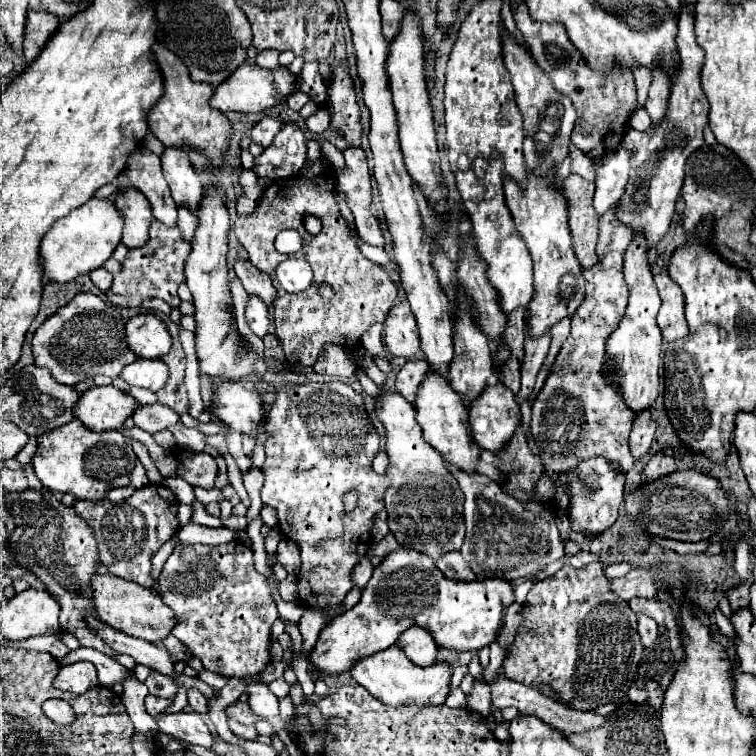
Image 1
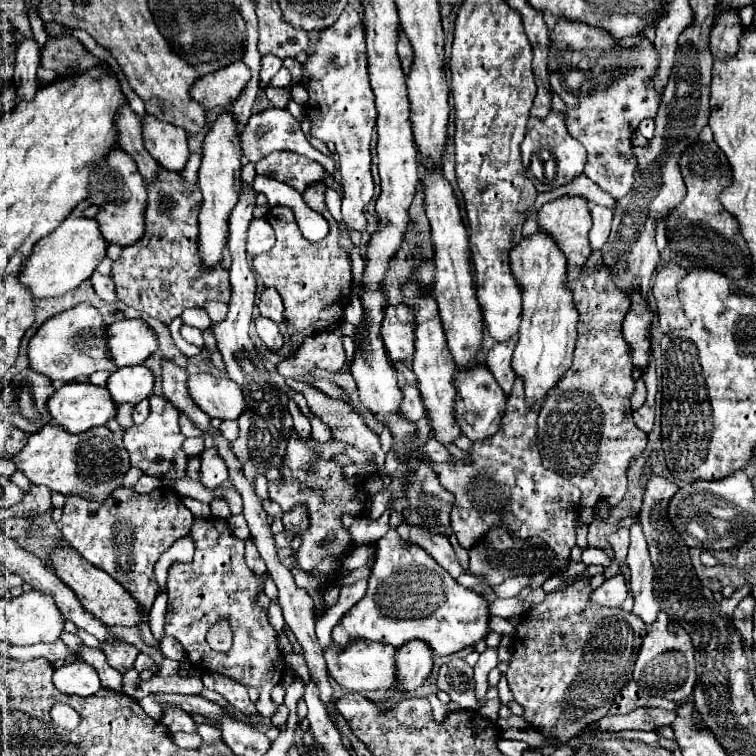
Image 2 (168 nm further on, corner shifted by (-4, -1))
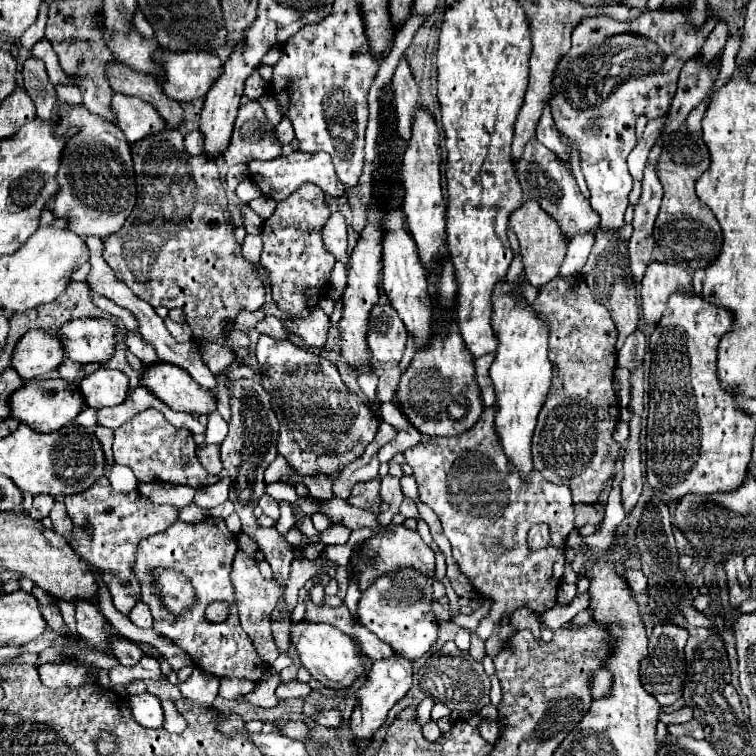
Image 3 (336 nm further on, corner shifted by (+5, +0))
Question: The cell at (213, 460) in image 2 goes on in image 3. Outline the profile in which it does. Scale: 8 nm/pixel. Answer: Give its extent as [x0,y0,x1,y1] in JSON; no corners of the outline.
[198,444,224,476]

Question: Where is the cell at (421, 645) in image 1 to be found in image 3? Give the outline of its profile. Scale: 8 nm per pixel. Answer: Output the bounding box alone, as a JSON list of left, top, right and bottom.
[350,654,412,744]

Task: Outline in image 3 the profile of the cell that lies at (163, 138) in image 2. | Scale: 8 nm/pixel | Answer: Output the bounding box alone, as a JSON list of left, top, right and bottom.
[112,94,168,144]

